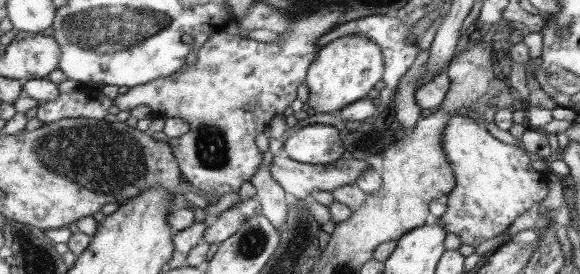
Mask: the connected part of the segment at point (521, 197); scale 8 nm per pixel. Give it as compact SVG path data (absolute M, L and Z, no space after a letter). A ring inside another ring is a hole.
M453 116L443 130L442 143L457 185L443 200L447 211L439 217L439 222L447 232L457 234L463 244L477 247L483 240L505 232L517 216L547 196L547 178L545 172L539 174L533 170L533 154L497 140L478 120Z

